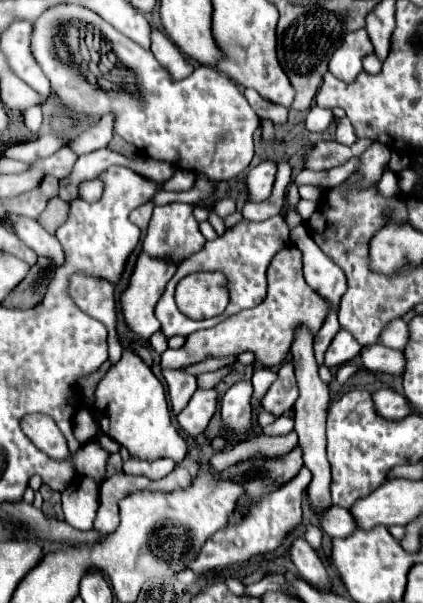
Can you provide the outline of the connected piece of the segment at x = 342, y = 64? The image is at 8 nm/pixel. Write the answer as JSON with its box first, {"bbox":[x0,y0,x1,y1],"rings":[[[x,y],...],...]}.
{"bbox":[329,28,371,82],"rings":[[[361,28],[349,32],[339,50],[335,50],[335,54],[331,56],[329,72],[343,82],[353,82],[357,74],[363,70],[363,58],[369,54],[371,54],[371,40],[367,36],[367,30]]]}

